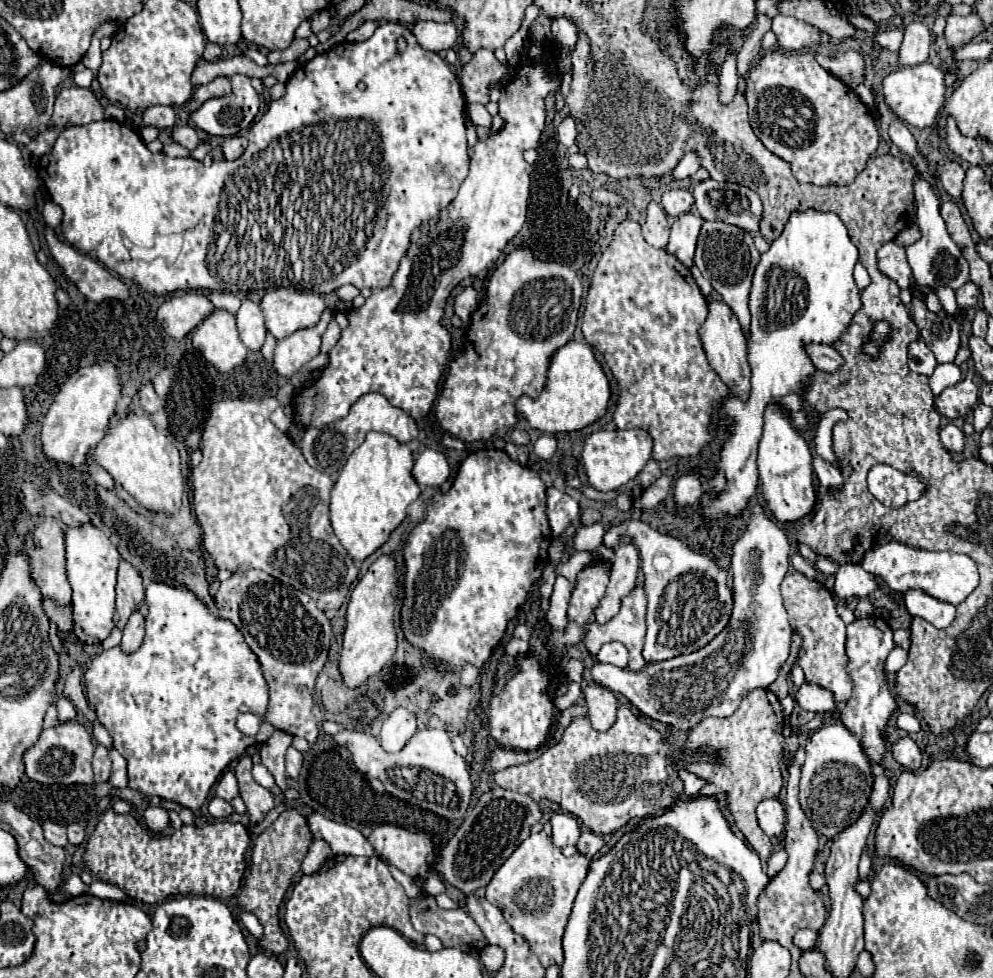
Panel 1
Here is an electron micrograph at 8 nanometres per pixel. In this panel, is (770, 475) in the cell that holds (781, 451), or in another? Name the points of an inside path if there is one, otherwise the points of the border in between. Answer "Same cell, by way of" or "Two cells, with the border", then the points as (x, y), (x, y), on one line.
Same cell, by way of (780, 458), (765, 468), (768, 476)

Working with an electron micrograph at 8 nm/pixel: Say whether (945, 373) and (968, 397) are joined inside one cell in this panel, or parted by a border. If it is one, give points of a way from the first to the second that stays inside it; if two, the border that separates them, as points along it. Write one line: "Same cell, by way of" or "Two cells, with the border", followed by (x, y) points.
Two cells, with the border (935, 397), (938, 397), (946, 388), (949, 388), (950, 386), (954, 386), (954, 384), (961, 382), (963, 380), (964, 374)

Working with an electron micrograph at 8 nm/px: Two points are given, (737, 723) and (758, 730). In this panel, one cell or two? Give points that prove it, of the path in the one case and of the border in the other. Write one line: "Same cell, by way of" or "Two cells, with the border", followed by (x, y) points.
Same cell, by way of (748, 722)

